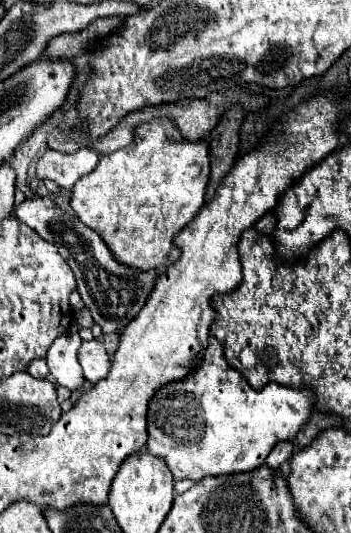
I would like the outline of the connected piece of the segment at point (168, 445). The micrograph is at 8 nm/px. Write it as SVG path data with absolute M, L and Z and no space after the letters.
M209 337L209 347L195 375L189 375L187 379L183 379L183 383L171 383L171 387L163 387L163 391L159 391L159 395L155 395L155 399L151 401L147 419L147 451L167 463L167 469L171 471L175 481L199 481L209 475L217 477L245 473L263 465L275 443L291 441L299 427L307 421L311 407L313 395L305 389L295 391L271 381L261 391L255 391L239 371L229 367L221 343L215 337Z

